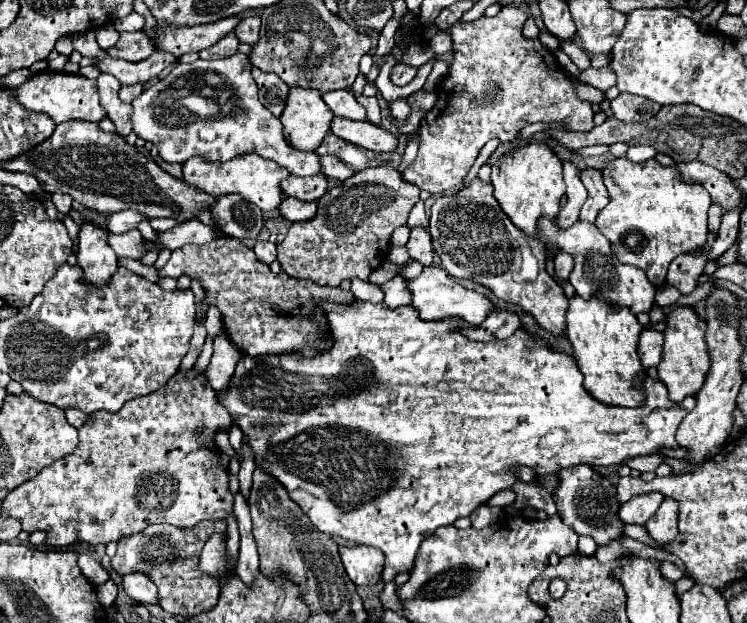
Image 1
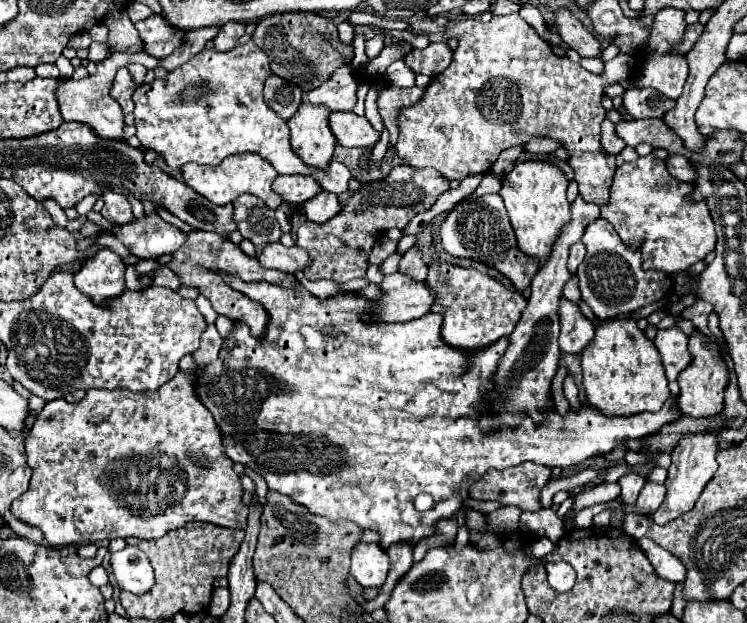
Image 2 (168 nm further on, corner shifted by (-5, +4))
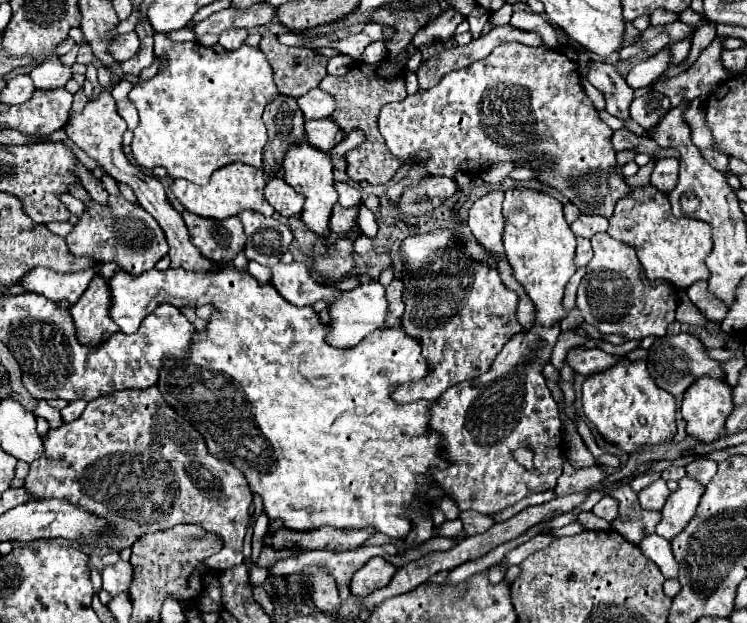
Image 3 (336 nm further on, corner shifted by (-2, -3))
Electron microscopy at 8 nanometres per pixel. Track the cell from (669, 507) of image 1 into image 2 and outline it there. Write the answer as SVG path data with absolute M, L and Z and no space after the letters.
M704 433L704 435L688 435L680 441L680 445L672 453L672 465L668 469L668 479L666 479L666 499L658 507L658 511L652 515L654 523L666 525L668 521L680 517L682 513L690 511L694 503L698 501L700 493L704 491L706 483L712 479L712 475L718 469L716 463L716 453L718 453L718 435L716 433Z

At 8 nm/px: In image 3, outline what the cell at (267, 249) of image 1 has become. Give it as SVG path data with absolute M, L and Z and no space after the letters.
M303 262L275 264L271 268L271 284L275 290L295 306L311 306L317 300L335 300L343 291L331 286L321 286L309 274L309 268Z

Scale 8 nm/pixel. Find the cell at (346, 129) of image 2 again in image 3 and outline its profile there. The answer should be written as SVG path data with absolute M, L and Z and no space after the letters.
M331 118L309 120L309 122L305 122L305 138L315 148L319 148L323 152L331 152L345 138L345 132L339 130Z

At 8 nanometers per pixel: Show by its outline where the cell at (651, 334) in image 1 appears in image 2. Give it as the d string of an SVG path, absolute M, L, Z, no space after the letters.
M670 327L658 331L654 345L662 357L662 365L666 369L668 381L676 381L678 373L690 365L690 351L688 351L688 335L680 331L680 327Z

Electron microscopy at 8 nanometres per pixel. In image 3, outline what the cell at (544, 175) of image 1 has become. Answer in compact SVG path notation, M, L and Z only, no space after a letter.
M511 188L505 192L503 202L505 232L503 244L509 264L515 270L517 282L525 286L527 296L537 308L537 320L541 324L555 324L565 318L561 306L565 284L575 272L575 234L571 232L565 216L563 204L541 190L531 188Z

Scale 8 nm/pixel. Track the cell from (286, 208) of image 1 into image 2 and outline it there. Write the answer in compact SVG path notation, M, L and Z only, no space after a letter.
M320 191L316 197L312 197L310 201L304 203L304 211L306 211L308 221L326 223L326 221L332 219L336 213L340 213L338 195L330 193L330 191Z

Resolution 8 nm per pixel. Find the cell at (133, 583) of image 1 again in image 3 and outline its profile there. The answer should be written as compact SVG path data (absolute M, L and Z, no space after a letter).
M119 560L113 566L105 566L101 570L103 578L103 590L107 590L111 596L119 596L123 592L129 592L133 582L133 566L125 560Z

